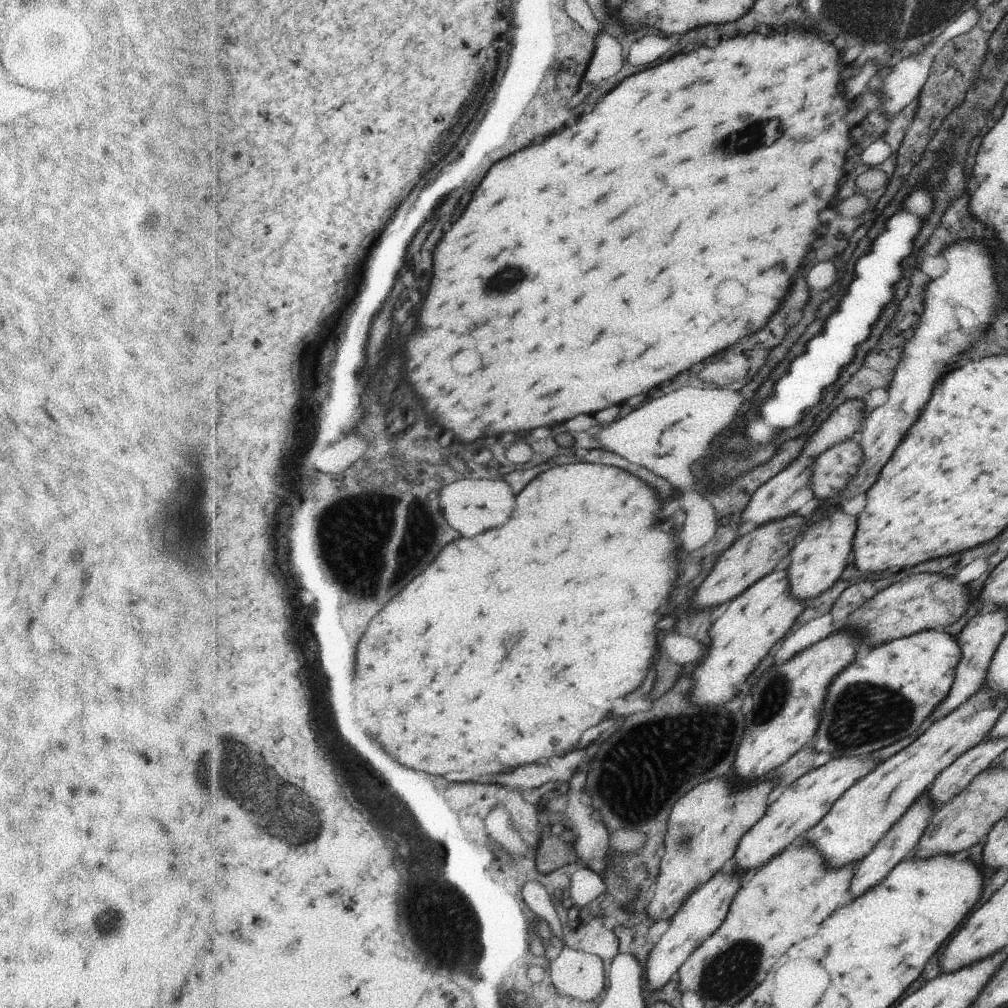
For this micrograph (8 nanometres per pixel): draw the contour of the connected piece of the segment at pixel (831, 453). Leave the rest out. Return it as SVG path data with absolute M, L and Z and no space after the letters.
M857 438L844 440L842 444L822 452L814 460L810 476L810 480L814 480L814 496L828 498L838 494L863 462L864 452Z

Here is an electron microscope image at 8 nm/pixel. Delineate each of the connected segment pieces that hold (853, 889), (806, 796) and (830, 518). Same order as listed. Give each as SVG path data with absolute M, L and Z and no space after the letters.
M930 788L924 790L924 792L918 796L918 800L910 806L910 810L894 824L894 828L892 828L892 830L876 844L876 848L860 862L858 870L854 872L854 878L852 878L853 883L850 884L850 897L858 898L858 896L862 896L864 892L868 892L870 888L874 888L874 886L880 884L898 862L906 860L906 858L910 856L910 852L916 848L922 832L928 828L930 816L934 816L937 810L938 808L936 808L936 804L934 804L934 800L932 800L932 796L930 796Z
M871 755L859 758L833 758L826 764L813 768L800 777L790 786L786 786L786 792L780 794L780 798L770 804L770 812L742 836L742 844L738 844L738 852L734 852L734 872L746 874L762 864L766 864L770 858L780 854L788 844L796 842L808 828L812 828L832 806L834 800L838 800L856 780L868 776L872 770L880 766L880 760Z
M834 510L828 512L828 516L824 516L822 512L814 514L814 522L804 530L802 538L796 542L794 552L792 552L792 562L790 562L790 584L794 584L794 600L812 600L816 596L820 596L822 592L830 590L842 576L850 550L852 550L852 538L856 534L856 520L854 516L846 516L842 510Z

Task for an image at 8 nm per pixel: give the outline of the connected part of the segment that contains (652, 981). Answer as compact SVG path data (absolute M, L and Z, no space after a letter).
M722 870L722 876L714 876L714 880L710 880L710 884L704 884L700 890L697 889L682 904L682 908L671 916L672 920L670 920L668 930L662 934L660 940L656 942L654 950L648 954L646 962L643 963L644 988L646 988L647 995L660 990L673 979L690 955L697 951L704 944L704 940L724 922L728 906L730 906L734 894L738 892L738 886L740 886L738 882L740 882L740 876Z

